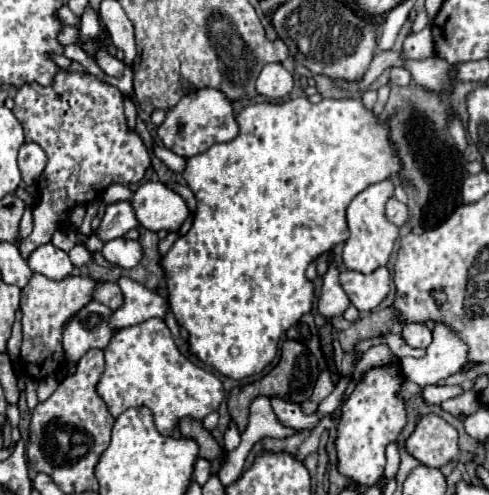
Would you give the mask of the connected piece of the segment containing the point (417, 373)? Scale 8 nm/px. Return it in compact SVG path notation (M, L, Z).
M435 324L433 342L427 348L427 356L425 358L409 358L409 356L401 358L401 368L403 368L403 376L407 380L425 388L429 384L437 384L439 380L457 374L465 366L465 362L467 362L467 346L445 324Z

